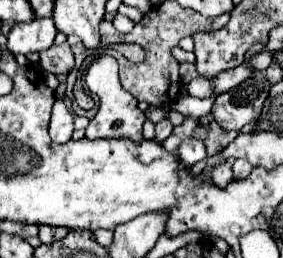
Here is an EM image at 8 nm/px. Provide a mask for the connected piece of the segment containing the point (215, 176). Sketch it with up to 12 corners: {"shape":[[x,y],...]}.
{"shape":[[232,162],[216,164],[212,182],[228,186],[232,182]]}

